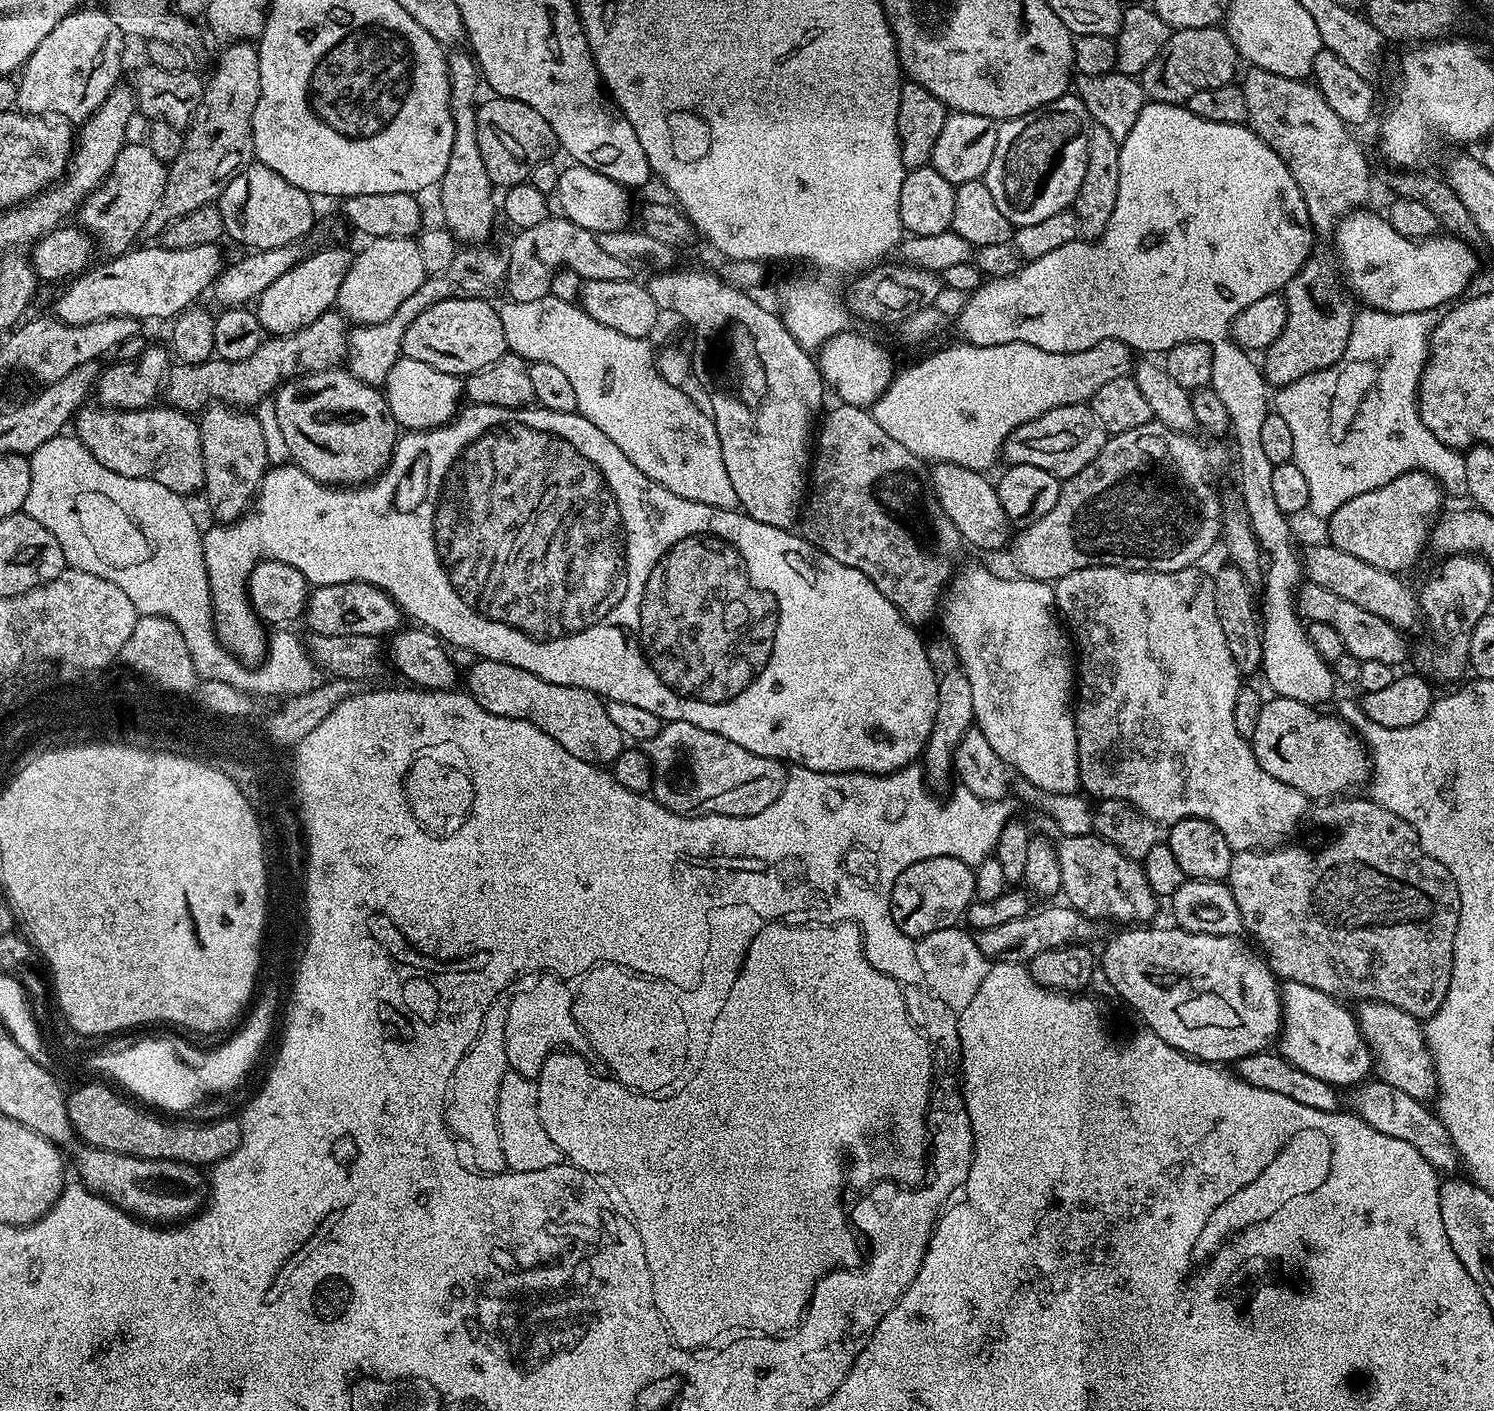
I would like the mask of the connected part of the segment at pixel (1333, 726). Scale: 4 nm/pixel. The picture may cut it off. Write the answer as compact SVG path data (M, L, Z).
M1273 695L1265 699L1262 714L1258 714L1257 726L1250 737L1258 766L1262 766L1270 778L1278 778L1278 782L1294 786L1294 790L1309 798L1336 798L1347 793L1344 792L1347 788L1367 785L1370 780L1370 757L1355 728L1339 715L1319 716L1316 712L1319 711L1313 705L1294 702L1294 698Z

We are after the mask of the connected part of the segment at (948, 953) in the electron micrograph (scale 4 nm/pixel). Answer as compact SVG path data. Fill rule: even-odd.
M963 927L934 930L916 941L918 970L922 970L922 982L931 995L940 999L941 1005L953 1010L967 1006L970 998L978 994L980 983L986 978L990 961L978 950L975 935Z

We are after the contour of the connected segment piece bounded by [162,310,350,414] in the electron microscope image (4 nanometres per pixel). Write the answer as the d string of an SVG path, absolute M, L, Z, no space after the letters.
M329 310L314 318L310 326L289 336L264 338L252 357L245 361L213 358L201 364L173 363L164 377L162 396L179 412L199 413L213 402L241 410L255 409L260 400L271 397L286 380L335 368L345 359L350 343L350 324L339 311Z

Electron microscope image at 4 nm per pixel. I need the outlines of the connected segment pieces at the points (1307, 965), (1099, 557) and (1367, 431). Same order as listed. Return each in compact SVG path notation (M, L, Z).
M1348 798L1337 799L1333 803L1337 804L1332 809L1321 810L1322 819L1332 819L1332 828L1336 831L1336 838L1334 843L1322 845L1317 852L1312 848L1272 846L1267 850L1238 852L1233 855L1226 883L1234 894L1234 902L1238 902L1244 932L1253 936L1251 939L1259 945L1263 955L1267 957L1272 973L1281 981L1293 980L1302 982L1306 986L1314 986L1329 994L1339 994L1341 997L1353 996L1356 1002L1373 1000L1390 1006L1398 1006L1398 1010L1406 1010L1406 1014L1415 1016L1421 1022L1427 1022L1438 1010L1438 1006L1442 1006L1442 1002L1446 998L1446 990L1450 990L1454 934L1458 934L1458 914L1460 913L1458 882L1454 882L1454 874L1450 874L1450 870L1446 870L1446 866L1442 866L1442 862L1438 862L1438 858L1430 858L1430 854L1426 854L1422 850L1422 846L1418 842L1418 834L1412 829L1410 822L1398 818L1398 814L1390 814L1390 810L1386 810L1371 798L1365 798L1365 800L1344 799Z
M1153 419L1148 424L1134 426L1134 430L1117 432L1109 435L1108 441L1104 443L1103 450L1086 466L1086 470L1078 470L1068 480L1060 485L1058 502L1054 502L1054 510L1046 514L1043 518L1038 518L1038 522L1023 525L1020 532L1011 537L1010 549L1012 548L1012 564L1017 568L1019 575L1026 580L1042 580L1045 582L1055 582L1061 580L1066 574L1074 574L1074 570L1086 570L1094 566L1114 566L1115 568L1125 568L1126 570L1138 570L1139 572L1173 572L1183 568L1191 568L1200 560L1212 547L1217 547L1221 539L1220 517L1222 515L1222 496L1216 493L1216 476L1212 473L1212 468L1208 465L1208 448L1200 440L1195 440L1195 435L1186 432L1175 432Z
M1365 307L1360 311L1357 311L1352 317L1350 342L1346 346L1342 358L1338 358L1338 362L1334 362L1334 366L1306 374L1306 378L1298 378L1298 382L1285 384L1277 391L1280 393L1277 396L1275 393L1274 396L1274 411L1282 414L1282 419L1290 425L1290 435L1294 437L1294 454L1292 455L1291 463L1296 464L1298 470L1302 470L1302 475L1306 477L1306 482L1310 489L1310 502L1308 503L1307 511L1309 513L1313 512L1314 515L1321 516L1321 518L1327 518L1334 514L1334 510L1338 510L1338 506L1342 506L1342 502L1350 502L1350 498L1358 498L1358 494L1366 494L1366 490L1378 490L1378 486L1386 486L1390 482L1394 482L1394 478L1398 478L1407 472L1424 472L1426 475L1435 477L1440 481L1449 497L1467 497L1466 462L1463 455L1457 449L1438 442L1438 438L1434 438L1434 434L1430 434L1430 430L1426 430L1426 426L1420 417L1418 402L1416 401L1420 375L1424 369L1424 363L1428 361L1428 338L1432 335L1433 328L1436 327L1437 313L1431 311L1390 314L1389 312L1379 312L1377 308L1369 307Z

